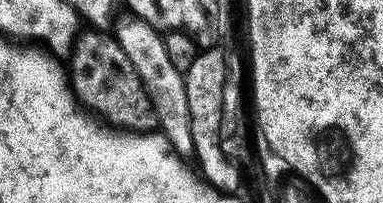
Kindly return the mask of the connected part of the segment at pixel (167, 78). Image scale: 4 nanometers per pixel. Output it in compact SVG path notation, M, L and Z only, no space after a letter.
M130 16L127 19L116 33L116 41L120 48L124 48L124 56L132 60L132 68L136 68L136 76L140 76L144 84L150 106L154 109L157 129L162 129L161 137L175 155L193 155L192 124L188 116L188 96L184 92L183 71L173 67L172 60L168 60L166 39L155 27L147 24L143 18Z

